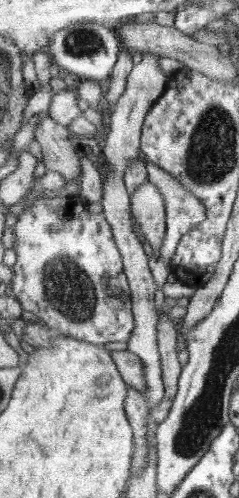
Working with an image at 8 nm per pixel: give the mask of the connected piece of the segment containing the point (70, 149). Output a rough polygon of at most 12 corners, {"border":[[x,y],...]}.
{"border":[[49,111],[35,126],[47,171],[80,184],[79,154],[71,132]]}

